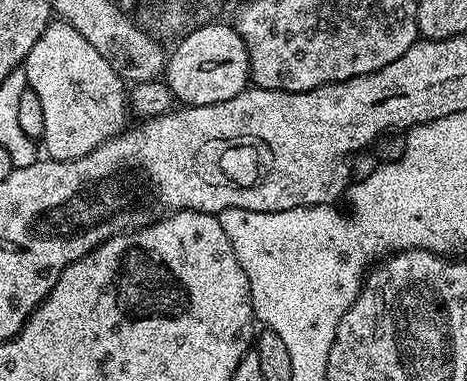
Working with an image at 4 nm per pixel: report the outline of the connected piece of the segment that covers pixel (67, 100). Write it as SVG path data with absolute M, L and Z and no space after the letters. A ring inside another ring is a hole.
M55 19L44 29L38 42L25 57L22 65L26 86L39 96L43 106L44 135L41 143L46 156L54 161L70 161L89 154L103 142L124 132L128 126L128 90L124 78L115 71L107 59L91 43L79 34L75 27Z

